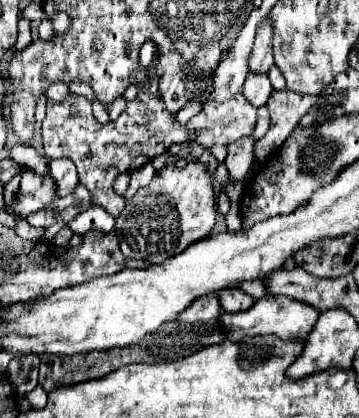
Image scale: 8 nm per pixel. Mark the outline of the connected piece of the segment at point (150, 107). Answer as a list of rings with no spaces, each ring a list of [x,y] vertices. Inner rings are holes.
[[[155,47],[153,63],[147,67],[149,83],[139,85],[137,97],[133,101],[127,101],[125,110],[115,121],[101,125],[91,113],[91,101],[75,93],[69,93],[59,103],[47,103],[47,117],[43,119],[43,155],[49,159],[71,159],[77,167],[79,183],[85,185],[91,193],[91,207],[103,207],[113,217],[119,217],[125,207],[125,199],[113,191],[113,181],[117,179],[117,175],[143,167],[153,157],[165,153],[171,145],[181,145],[187,139],[187,129],[175,119],[173,113],[167,111],[161,99],[157,55],[159,47]],[[73,105],[79,111],[75,117],[69,113]]]

